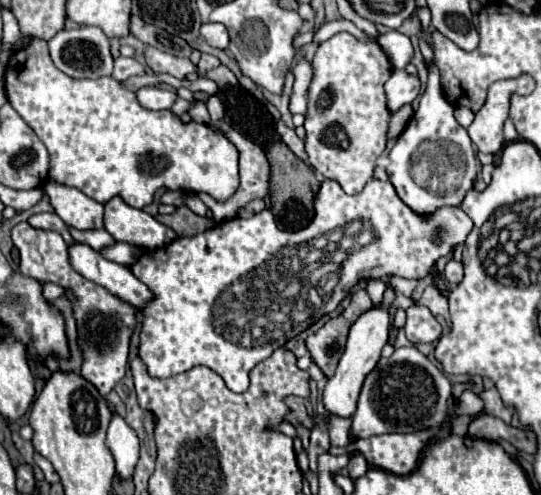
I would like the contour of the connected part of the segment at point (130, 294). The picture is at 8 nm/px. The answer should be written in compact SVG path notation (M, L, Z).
M74 242L72 246L68 246L68 258L78 274L104 286L110 294L128 302L136 310L142 310L154 298L150 288L132 274L130 266L106 260L88 244Z

